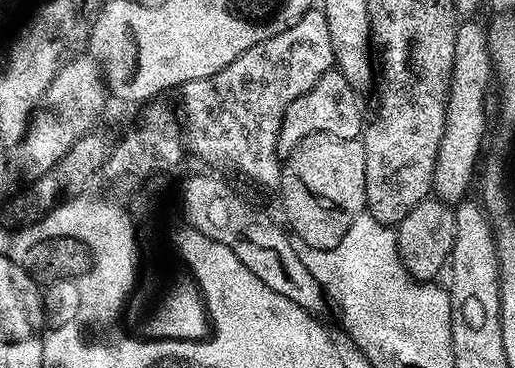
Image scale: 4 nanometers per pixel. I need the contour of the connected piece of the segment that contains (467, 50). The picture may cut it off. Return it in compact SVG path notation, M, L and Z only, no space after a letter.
M460 20L455 26L453 71L447 92L445 131L441 135L441 147L437 151L437 163L431 180L434 196L440 201L458 203L464 200L470 194L467 192L471 189L471 180L477 177L477 166L481 161L479 151L483 147L483 131L487 127L485 89L490 79L493 79L487 30L488 26L479 21Z

